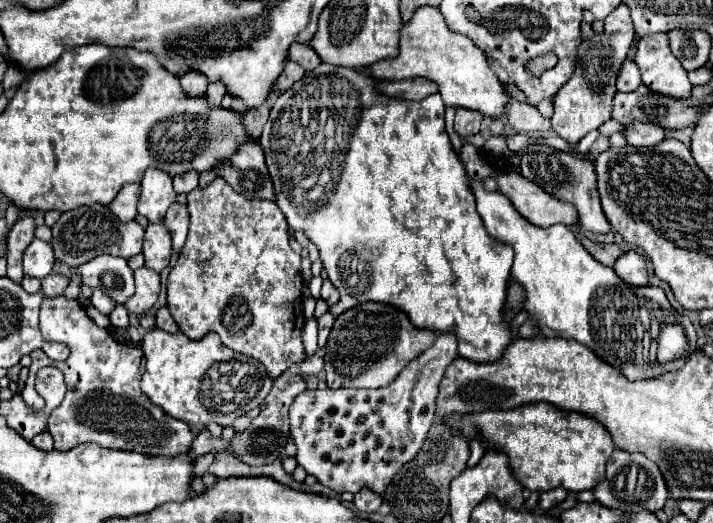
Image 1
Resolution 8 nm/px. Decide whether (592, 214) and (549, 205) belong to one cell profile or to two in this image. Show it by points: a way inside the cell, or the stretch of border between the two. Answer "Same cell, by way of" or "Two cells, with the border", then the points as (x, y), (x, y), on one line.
Two cells, with the border (518, 170), (527, 180), (538, 184), (543, 190), (549, 192), (550, 195), (555, 196), (559, 200), (574, 204), (578, 212), (578, 224), (575, 228)

